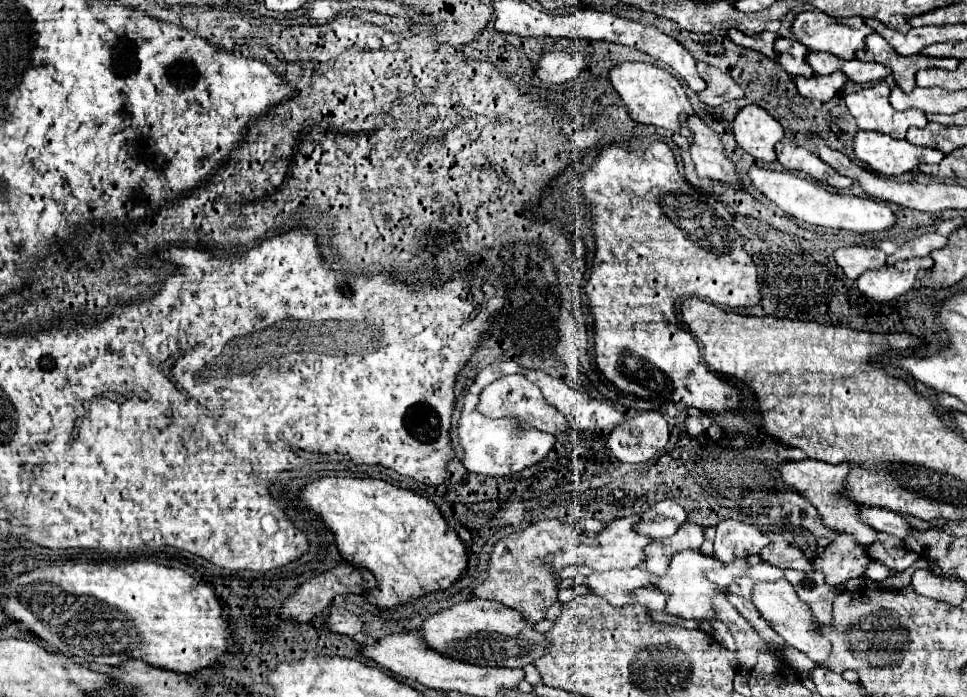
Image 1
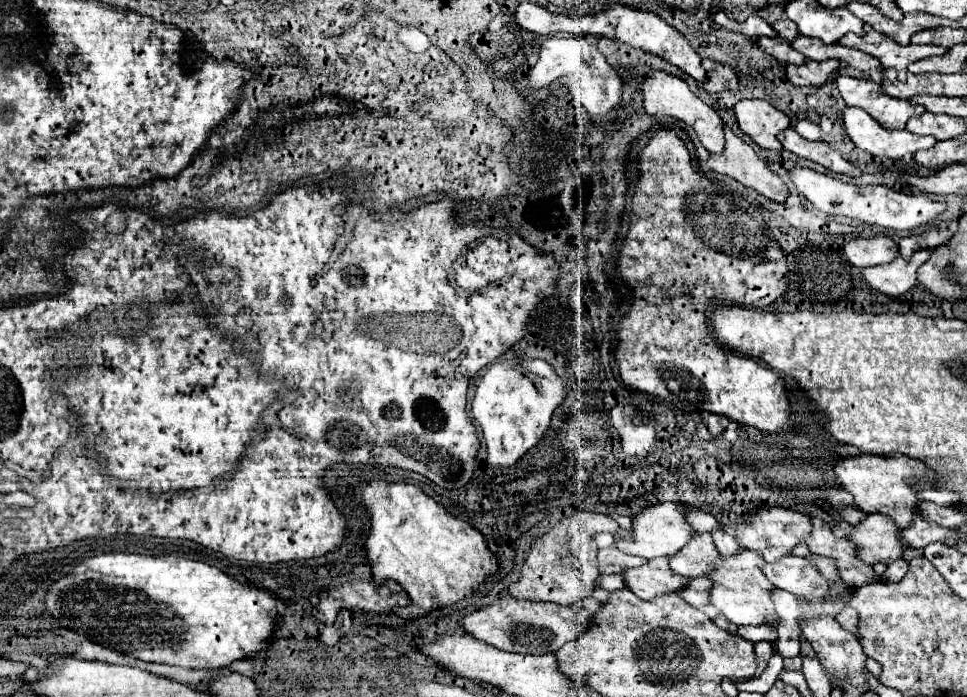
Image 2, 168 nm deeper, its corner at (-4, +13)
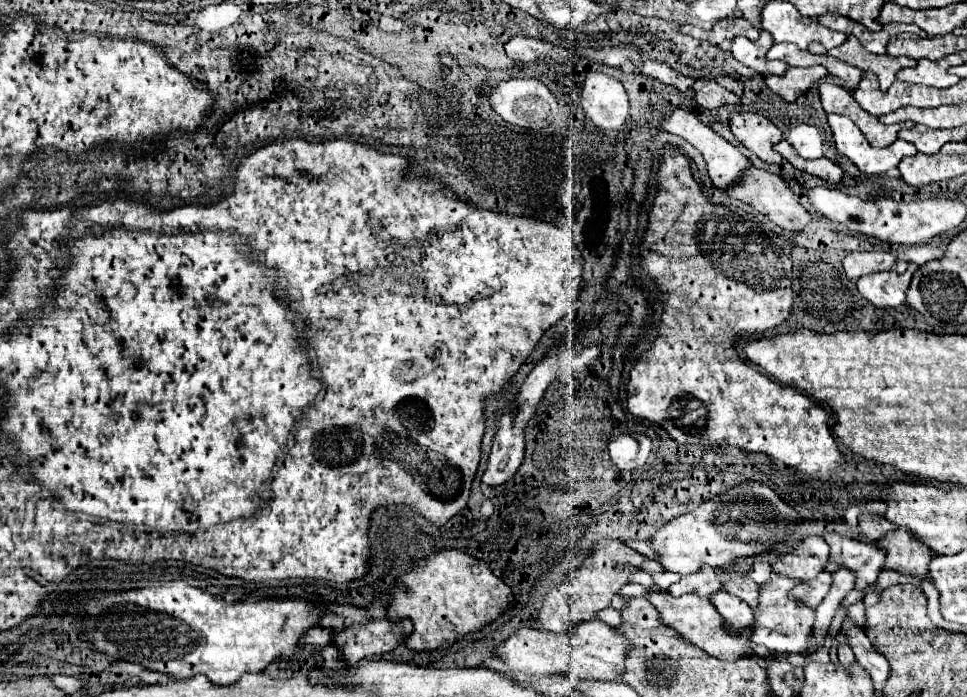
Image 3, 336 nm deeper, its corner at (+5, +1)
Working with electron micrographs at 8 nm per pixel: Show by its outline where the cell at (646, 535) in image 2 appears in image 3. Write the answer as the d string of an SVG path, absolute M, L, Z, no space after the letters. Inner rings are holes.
M744 481L702 503L696 507L696 511L666 523L650 545L660 553L660 563L664 569L672 573L690 575L702 567L746 573L744 559L772 553L774 547L782 543L798 523L802 523L802 517L768 485L760 481Z

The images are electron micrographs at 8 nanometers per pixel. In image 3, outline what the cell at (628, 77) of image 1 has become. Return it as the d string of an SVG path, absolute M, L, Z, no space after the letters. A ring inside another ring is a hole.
M674 109L660 125L660 129L668 131L668 133L674 133L682 139L686 139L690 145L694 145L706 159L708 163L708 173L710 173L710 179L714 183L714 187L718 187L720 191L728 191L730 187L738 185L742 181L742 173L748 171L752 167L752 161L740 153L736 147L732 147L724 137L720 137L718 133L714 133L708 125L700 123L690 111L684 111L684 109Z

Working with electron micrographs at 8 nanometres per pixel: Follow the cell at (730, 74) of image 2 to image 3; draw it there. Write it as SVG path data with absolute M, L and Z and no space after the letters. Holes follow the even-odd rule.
M700 79L694 83L692 89L694 89L696 103L704 109L718 109L722 105L740 105L740 99L734 93L720 87L716 81Z

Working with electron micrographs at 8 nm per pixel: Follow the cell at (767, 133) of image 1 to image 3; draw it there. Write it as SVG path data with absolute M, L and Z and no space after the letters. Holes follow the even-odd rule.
M730 113L730 129L736 139L756 153L766 163L782 163L782 157L774 153L774 145L782 141L782 131L764 115L758 113Z

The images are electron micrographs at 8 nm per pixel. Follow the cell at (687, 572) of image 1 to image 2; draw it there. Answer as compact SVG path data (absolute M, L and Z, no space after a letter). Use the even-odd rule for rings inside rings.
M739 549L735 555L729 555L729 557L721 555L719 565L711 573L707 573L707 577L713 583L709 589L711 603L735 625L763 625L765 615L775 613L773 601L769 599L769 591L773 589L773 585L761 573L759 569L761 563L765 563L761 555L757 557L753 551Z

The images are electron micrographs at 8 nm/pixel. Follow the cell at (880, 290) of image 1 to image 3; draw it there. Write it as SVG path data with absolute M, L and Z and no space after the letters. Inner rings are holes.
M910 263L908 271L902 275L896 271L864 275L864 279L858 279L858 291L876 307L898 307L906 299L906 289L917 268L917 265Z

